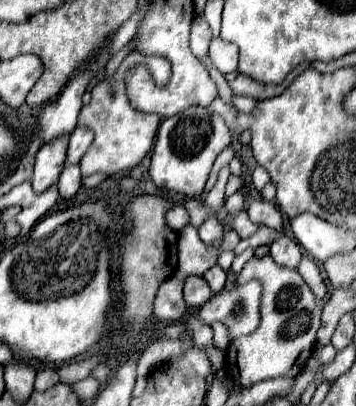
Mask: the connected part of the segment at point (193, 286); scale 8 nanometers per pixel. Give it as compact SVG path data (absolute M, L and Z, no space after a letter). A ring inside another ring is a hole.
M187 277L185 279L185 287L183 287L183 297L185 297L185 303L191 307L191 309L197 309L201 307L209 297L211 297L211 287L207 285L207 281L203 277Z

